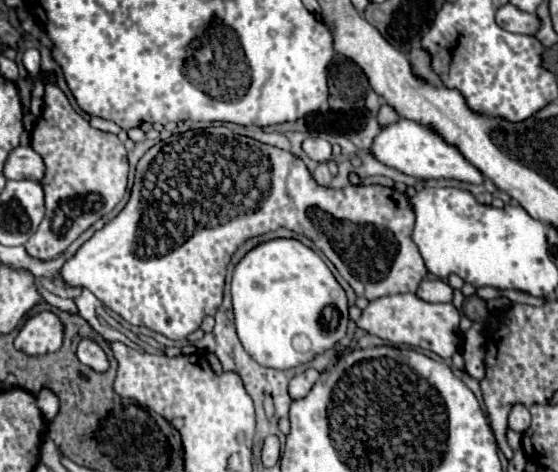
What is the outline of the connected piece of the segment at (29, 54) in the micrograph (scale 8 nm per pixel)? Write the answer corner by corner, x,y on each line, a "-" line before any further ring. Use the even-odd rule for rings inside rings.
36,48
26,49
22,58
23,65
27,72
38,78
38,70
40,70
40,52

